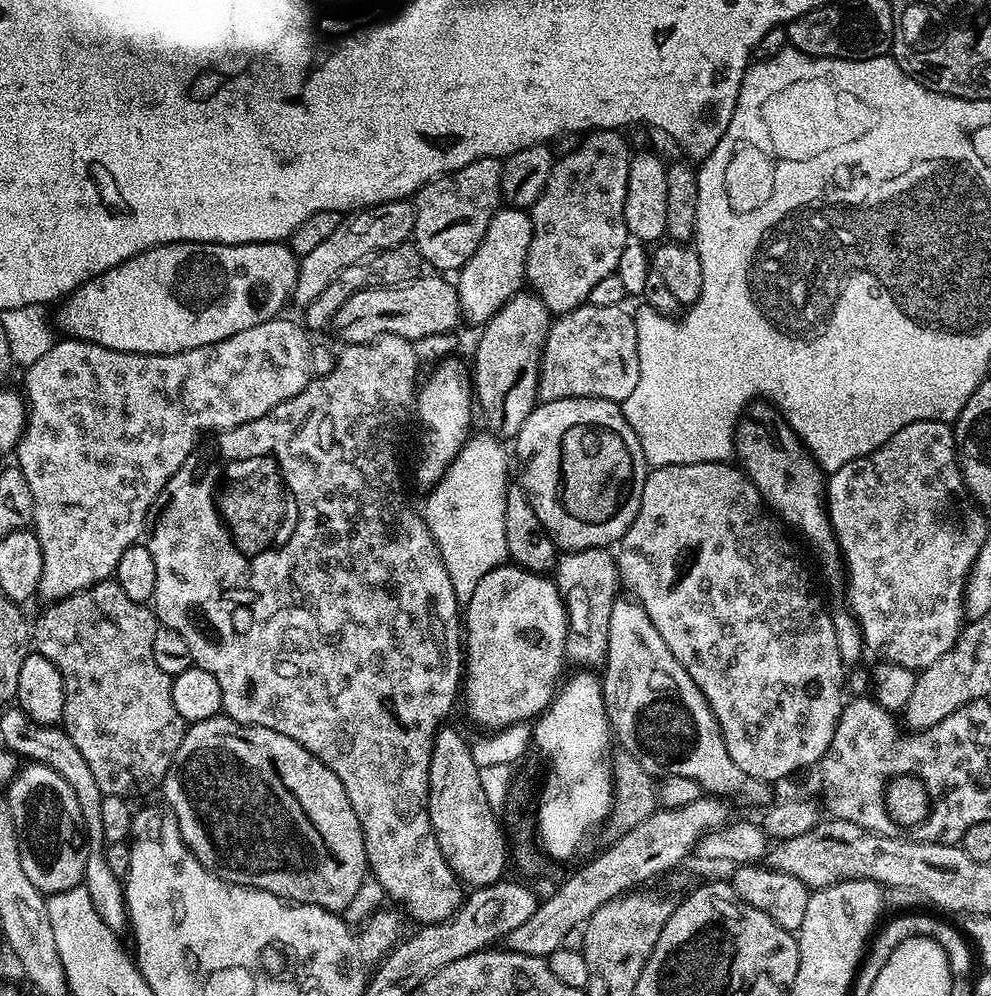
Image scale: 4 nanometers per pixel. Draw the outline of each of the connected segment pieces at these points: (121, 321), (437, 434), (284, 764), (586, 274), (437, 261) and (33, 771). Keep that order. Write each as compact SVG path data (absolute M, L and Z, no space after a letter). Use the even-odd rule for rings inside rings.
M287 243L275 244L159 244L145 252L139 252L134 258L106 270L101 276L85 282L76 288L59 305L60 320L69 337L85 340L98 346L106 346L119 352L137 352L147 356L169 356L175 352L194 350L198 346L210 346L214 342L222 342L234 334L242 334L242 330L250 330L250 326L258 326L267 320L275 320L281 315L284 303L292 300L292 291L300 269L298 257L294 255Z
M444 360L432 372L432 377L428 380L428 385L419 389L414 409L418 420L424 423L424 457L420 460L420 465L416 468L416 480L424 487L424 490L431 489L432 485L444 477L444 472L454 462L458 450L467 442L472 424L472 408L474 412L474 389L470 379L470 372L456 360Z
M223 714L192 724L185 731L182 746L178 746L170 770L164 776L163 792L163 803L174 814L178 822L178 830L186 846L194 854L194 858L198 858L198 862L202 862L206 870L210 870L215 876L221 876L229 884L240 884L243 888L261 888L264 892L274 894L281 900L293 904L313 904L328 912L340 914L353 901L354 894L358 892L364 877L369 875L362 826L358 822L358 814L354 814L354 806L350 806L350 798L346 798L346 790L342 782L338 782L338 774L334 774L334 770L330 770L317 756L310 754L310 750L298 746L294 738L286 738L286 734L278 734L278 730L239 724Z
M592 130L581 139L580 146L573 153L557 159L550 170L550 178L546 178L546 186L538 198L538 202L530 210L532 218L532 241L530 250L526 254L526 270L524 271L527 283L531 291L536 293L538 299L547 306L549 313L563 314L579 308L581 304L588 303L590 290L594 290L597 282L602 278L613 275L618 266L618 258L622 258L622 250L629 242L629 234L624 225L624 203L626 202L626 178L628 177L628 162L630 152L627 152L628 144L623 140L621 133L616 130Z
M491 156L470 162L462 170L451 172L448 176L439 176L437 180L430 181L427 186L416 193L414 197L416 221L412 235L420 255L429 265L433 264L436 267L433 269L444 274L455 273L470 259L474 250L478 250L478 246L486 234L486 226L490 226L490 218L494 218L494 214L499 212L502 207L501 182L502 163L497 157Z
M28 762L12 777L6 788L6 795L18 834L18 850L22 854L22 866L26 870L26 875L30 877L30 882L34 882L34 886L38 886L38 890L45 894L68 891L79 885L84 879L88 849L82 810L78 806L78 798L74 798L74 790L66 786L66 778L62 778L62 774L50 770L44 764Z

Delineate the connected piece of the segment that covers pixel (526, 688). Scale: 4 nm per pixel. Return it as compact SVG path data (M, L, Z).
M511 562L499 564L494 570L490 570L484 575L482 582L478 582L478 586L474 586L474 594L470 594L462 612L462 632L466 637L466 675L462 680L462 700L463 703L464 700L468 703L468 712L472 715L474 723L481 724L484 730L509 728L512 724L523 724L531 721L551 704L553 696L558 691L558 681L561 679L560 667L566 664L564 651L568 637L568 612L564 609L564 599L556 588L555 579L538 572L528 572L525 568L519 568L518 565Z

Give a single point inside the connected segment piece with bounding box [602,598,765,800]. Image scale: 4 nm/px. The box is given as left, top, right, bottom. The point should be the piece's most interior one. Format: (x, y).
(657, 715)

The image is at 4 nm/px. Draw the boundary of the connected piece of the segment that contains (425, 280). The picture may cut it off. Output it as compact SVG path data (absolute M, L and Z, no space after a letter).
M424 274L399 288L363 288L361 292L346 298L343 306L332 316L331 331L336 331L337 338L344 340L345 345L368 344L379 336L401 336L413 342L420 342L423 336L440 336L443 332L454 331L462 324L456 285L443 275L432 275L436 276Z

